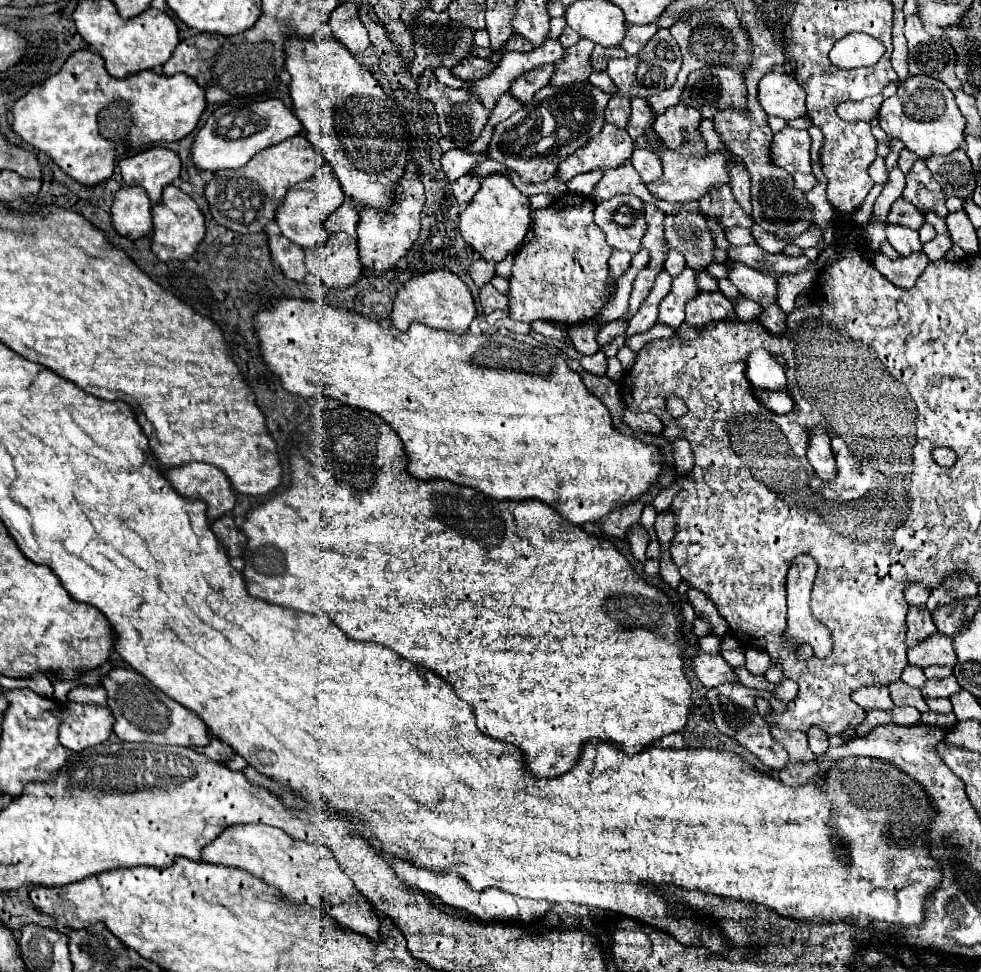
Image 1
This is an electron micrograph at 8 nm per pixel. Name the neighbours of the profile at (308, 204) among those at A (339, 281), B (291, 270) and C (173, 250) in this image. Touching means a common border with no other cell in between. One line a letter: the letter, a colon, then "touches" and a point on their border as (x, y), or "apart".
A: touches (320, 246)
B: touches (293, 241)
C: apart

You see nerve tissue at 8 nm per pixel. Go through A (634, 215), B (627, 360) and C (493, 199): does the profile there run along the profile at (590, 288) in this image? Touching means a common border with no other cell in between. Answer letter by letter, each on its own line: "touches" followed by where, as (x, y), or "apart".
A: touches (601, 229)
B: apart
C: touches (532, 219)

